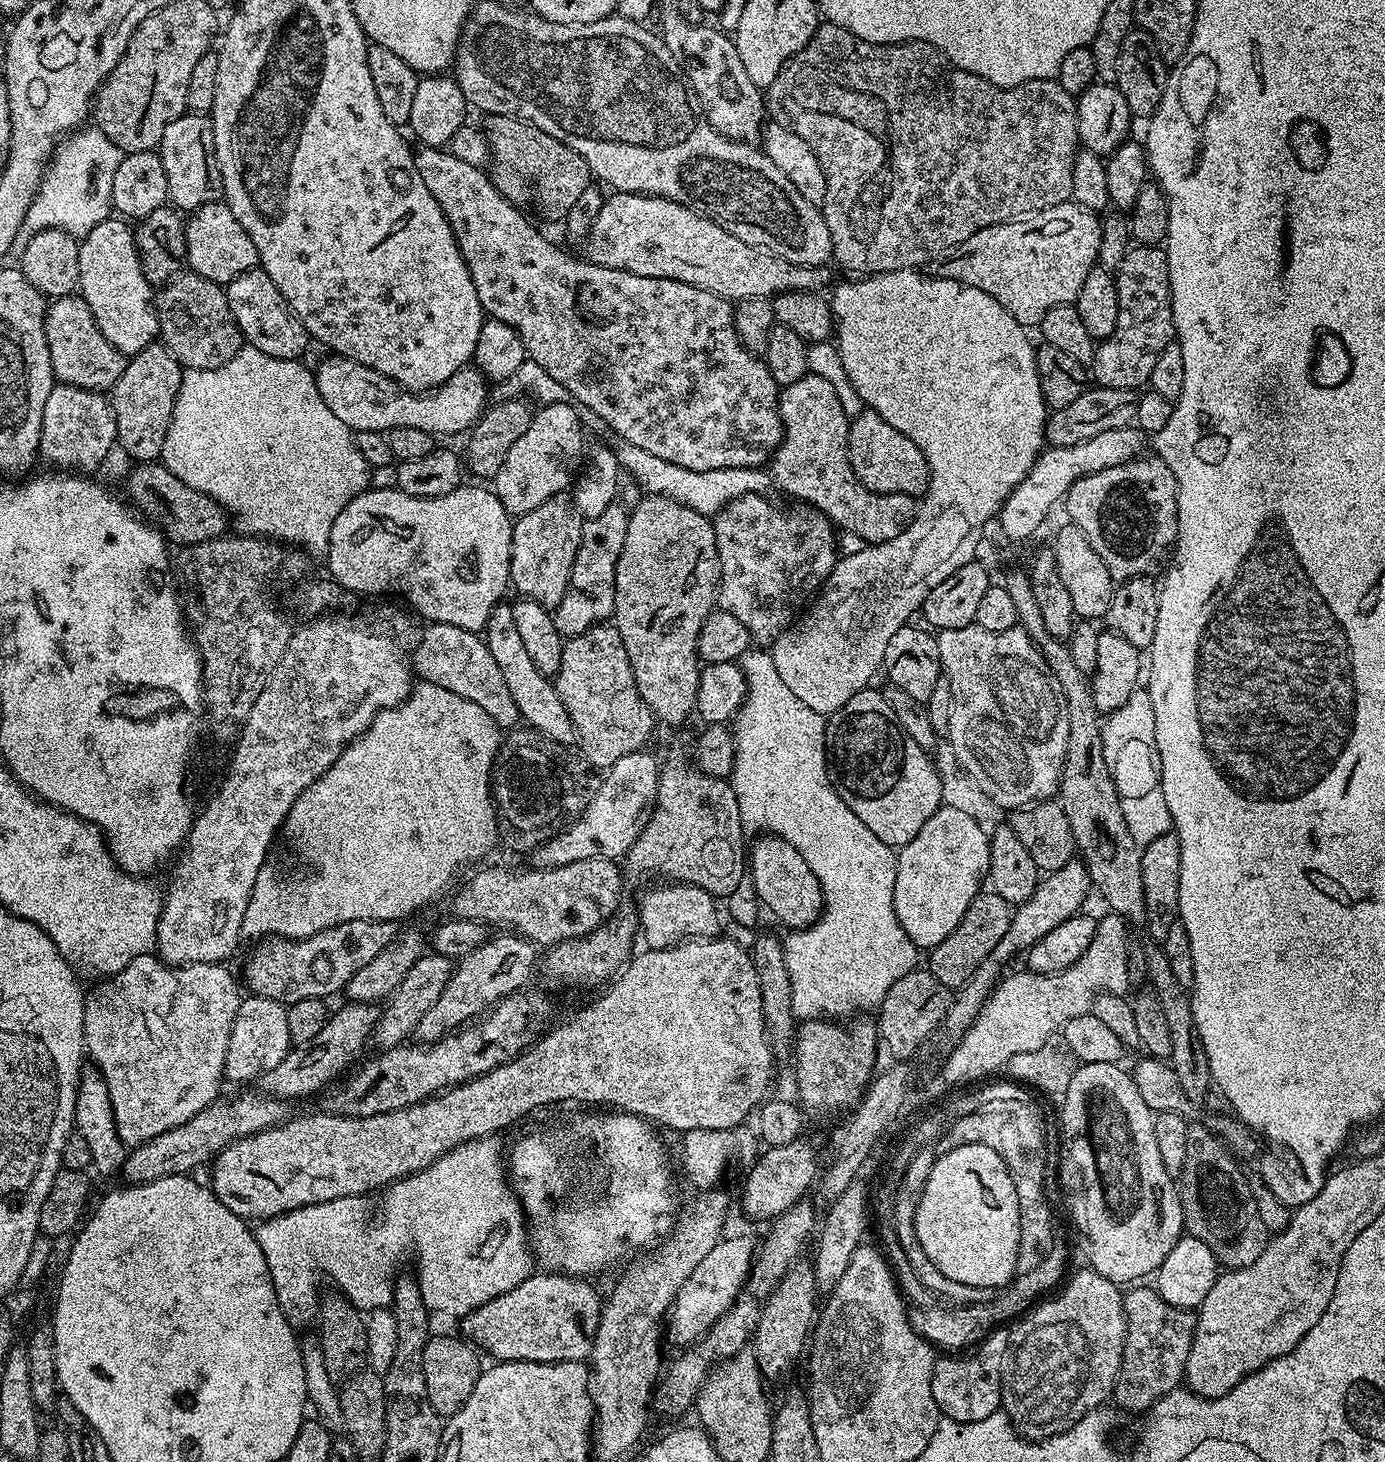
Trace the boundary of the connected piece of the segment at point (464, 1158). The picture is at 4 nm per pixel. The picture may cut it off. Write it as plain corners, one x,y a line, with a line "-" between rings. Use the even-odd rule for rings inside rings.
482,1136
475,1140
467,1140
465,1144
451,1148
449,1152
438,1157
428,1168
423,1168
423,1170
411,1176
405,1176
403,1180
397,1180
395,1184
391,1185
391,1187
383,1193
385,1196
381,1198
380,1205
377,1206
376,1213
374,1213
373,1216
364,1209
364,1202
366,1202
364,1196
343,1196
330,1202
302,1206
298,1210
290,1210
286,1214
263,1221
263,1223
255,1229
256,1241
258,1242
258,1246
262,1246
262,1254
266,1258
266,1266
270,1270
270,1278
274,1282
276,1297
280,1303
280,1308
284,1312
284,1317
288,1319
288,1323
293,1326
308,1324
311,1320
313,1323
314,1317
318,1312
316,1272
325,1272
325,1274
340,1287
337,1288
339,1295
346,1297
354,1307
361,1310
385,1307
386,1286
391,1285
393,1281
397,1279
398,1271
396,1272
396,1267
407,1258
408,1252
413,1252
413,1254
416,1255
416,1264
420,1267
420,1273
418,1273
420,1289
424,1295
424,1301
426,1302
429,1313
432,1314
445,1312
448,1316
463,1318
478,1306
482,1306
487,1300
492,1300
503,1292
514,1290
514,1286
518,1286
518,1282
522,1282
528,1276
533,1275
534,1253
530,1247
526,1217
523,1208
520,1207
520,1198
512,1191
509,1177
506,1175
506,1148
503,1148
498,1141
499,1139
497,1139
496,1136
-
457,1244
462,1250
460,1254
462,1262
456,1268
452,1249
454,1249

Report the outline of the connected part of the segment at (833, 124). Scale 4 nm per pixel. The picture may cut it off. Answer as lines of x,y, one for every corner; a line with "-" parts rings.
821,23
814,38
810,38
802,51
787,60
778,78
774,78
774,82
766,89
766,112
775,123
798,134
798,138
802,138
802,142
806,142
806,146
814,150
818,162
822,162
822,170
826,174
826,198
822,211
830,230
832,255
835,263
849,268
852,274
919,269
931,260
939,260
954,246
978,234
978,230
1046,212
1050,206
1067,204
1072,200
1074,158
1080,148
1076,97
1062,90
1056,80
1031,80
1013,88
999,88
986,78
962,70
957,64
951,64
933,44
921,44
918,40
899,44
875,44
850,34
850,30
837,24

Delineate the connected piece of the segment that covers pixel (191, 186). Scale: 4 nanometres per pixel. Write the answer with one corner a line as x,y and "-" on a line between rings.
188,110
174,118
174,122
170,122
162,134
158,151
162,170
166,170
166,190
171,207
191,214
197,208
221,199
224,183
216,157
212,121
207,115

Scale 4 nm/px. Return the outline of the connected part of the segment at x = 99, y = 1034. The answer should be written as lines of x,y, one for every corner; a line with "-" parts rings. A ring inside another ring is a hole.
159,955
139,956
134,962
127,964
112,976
101,979
97,988
88,988
84,997
84,1046
89,1061
93,1060
95,1071
106,1084
110,1102
113,1103
114,1118
116,1119
118,1137
124,1145
135,1146
158,1138
158,1134
166,1134
178,1126
182,1126
194,1114
208,1108
221,1095
220,1084
225,1083
224,1063
226,1062
226,1046
230,1046
230,1030
234,1026
234,1018
238,1014
238,1006
242,999
242,988
232,977
232,972
223,963
219,964
181,964
173,966
165,964

